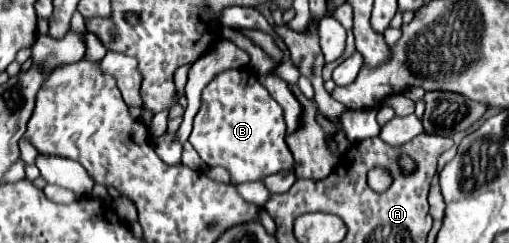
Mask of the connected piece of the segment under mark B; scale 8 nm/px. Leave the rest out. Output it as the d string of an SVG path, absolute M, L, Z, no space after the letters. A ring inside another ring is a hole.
M230 69L216 75L202 91L202 105L194 117L190 135L192 147L208 167L224 167L230 173L230 183L240 185L246 181L262 181L284 169L292 169L292 153L284 141L286 123L282 107L258 83L250 71Z

